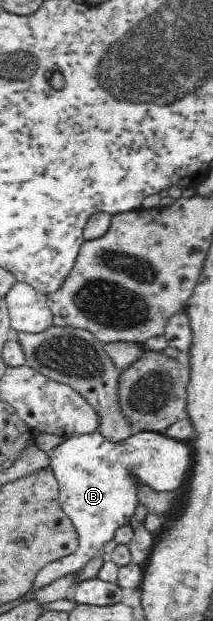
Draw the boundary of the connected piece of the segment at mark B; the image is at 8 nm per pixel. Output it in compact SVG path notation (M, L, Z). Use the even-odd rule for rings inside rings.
M99 430L91 434L71 434L65 436L63 442L47 452L58 482L58 491L62 510L74 525L79 538L79 548L74 554L59 561L50 562L37 574L33 588L25 595L33 595L41 588L48 586L59 578L71 575L82 568L95 556L99 555L103 546L114 539L121 526L133 525L133 515L138 505L138 484L147 485L154 491L174 491L183 489L189 478L192 465L192 449L189 443L169 438L159 432L137 432L121 442L109 442Z

